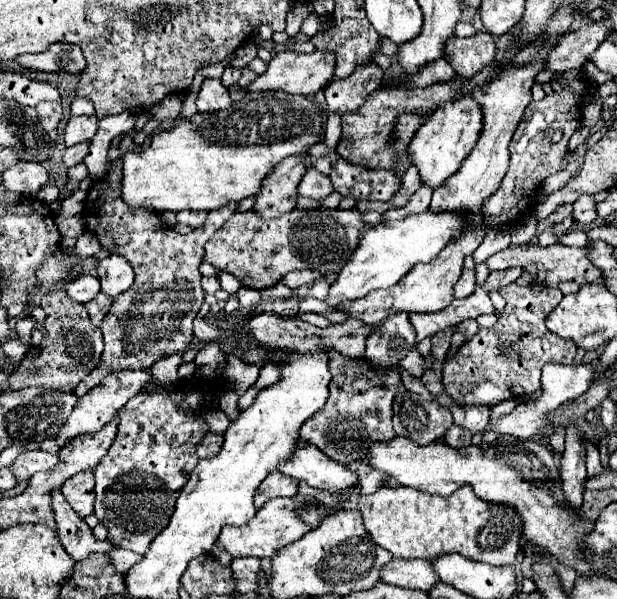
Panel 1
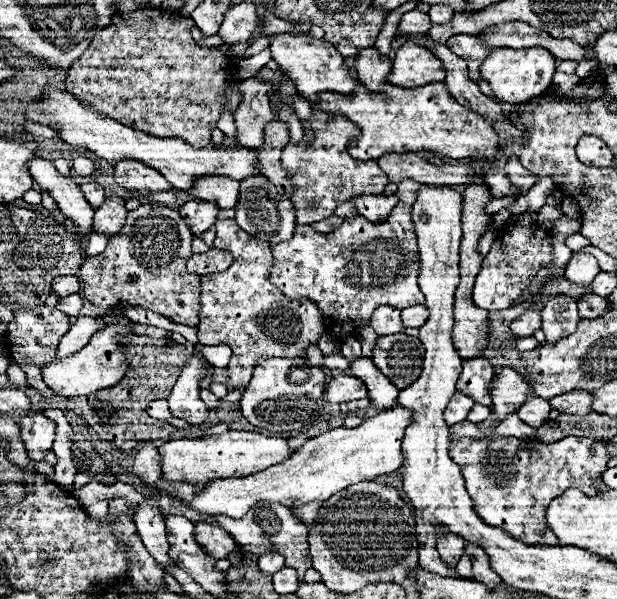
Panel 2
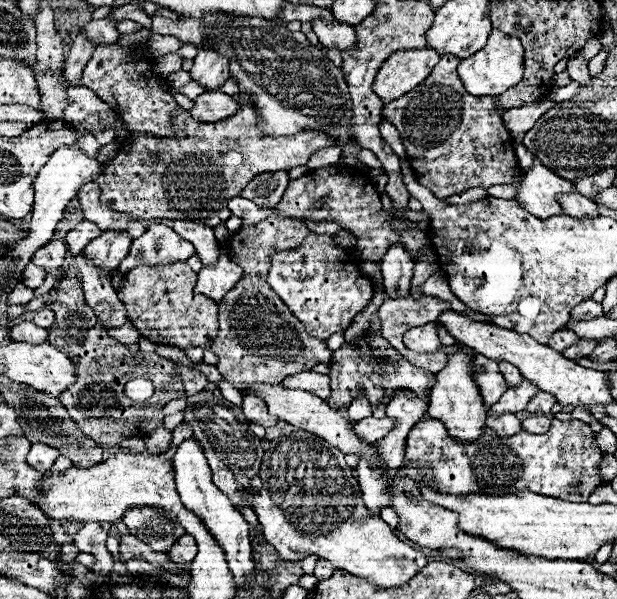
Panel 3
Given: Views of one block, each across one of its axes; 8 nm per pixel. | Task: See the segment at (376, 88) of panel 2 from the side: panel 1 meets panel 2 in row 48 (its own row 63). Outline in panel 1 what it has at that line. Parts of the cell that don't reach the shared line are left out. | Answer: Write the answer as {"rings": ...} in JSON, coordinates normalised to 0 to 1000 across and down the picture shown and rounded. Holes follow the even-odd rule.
{"rings":[[[593,104],[583,114],[577,114],[577,120],[571,120],[564,130],[538,134],[525,147],[535,187],[561,190],[583,180],[593,160],[619,144],[622,127],[622,117],[613,114],[609,104]]]}

